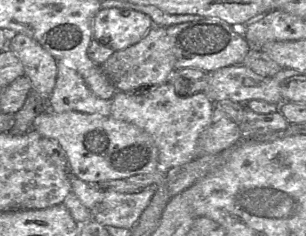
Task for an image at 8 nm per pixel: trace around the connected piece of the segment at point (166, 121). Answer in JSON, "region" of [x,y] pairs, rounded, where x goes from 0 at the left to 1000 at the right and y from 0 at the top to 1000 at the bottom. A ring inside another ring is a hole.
{"region":[[[556,347],[451,386],[379,386],[363,419],[363,496],[431,521],[500,585],[526,720],[601,699],[644,665],[644,602],[693,517],[696,462],[699,432],[667,390],[592,407],[575,394]]]}

